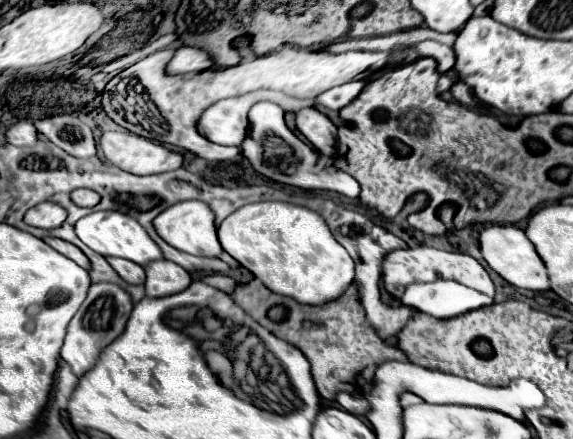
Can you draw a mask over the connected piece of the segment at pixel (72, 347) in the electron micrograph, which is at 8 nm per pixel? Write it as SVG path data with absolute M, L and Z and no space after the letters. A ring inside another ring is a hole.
M98 282L90 286L86 300L82 302L80 310L74 314L74 318L68 324L64 346L60 350L60 356L70 364L76 376L82 376L84 372L94 368L102 348L122 334L130 312L132 312L132 298L120 286L108 282Z

